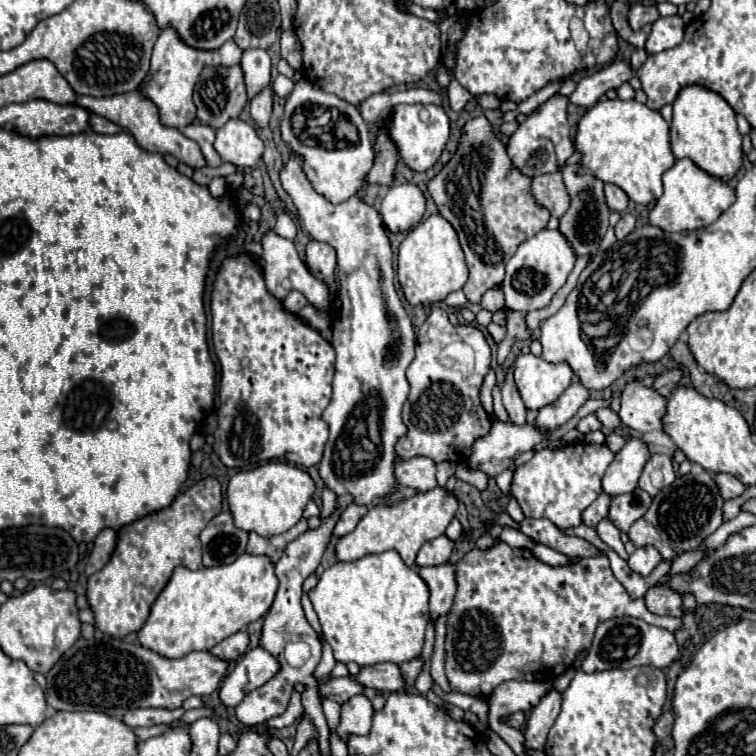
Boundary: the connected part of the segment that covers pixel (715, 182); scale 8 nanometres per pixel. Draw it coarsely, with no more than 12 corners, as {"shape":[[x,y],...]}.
{"shape":[[688,158],[662,174],[650,224],[686,232],[734,202],[730,182]]}

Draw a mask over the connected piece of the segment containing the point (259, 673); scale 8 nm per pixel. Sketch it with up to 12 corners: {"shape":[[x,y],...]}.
{"shape":[[264,648],[248,650],[220,684],[224,706],[280,670]]}

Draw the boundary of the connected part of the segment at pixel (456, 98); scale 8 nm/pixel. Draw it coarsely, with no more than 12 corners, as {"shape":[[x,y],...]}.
{"shape":[[456,80],[448,86],[448,102],[454,112],[470,100],[468,90]]}

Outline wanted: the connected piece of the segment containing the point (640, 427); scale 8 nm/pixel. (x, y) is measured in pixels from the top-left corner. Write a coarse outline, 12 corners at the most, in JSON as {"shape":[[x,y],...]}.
{"shape":[[634,382],[621,392],[618,415],[628,428],[662,430],[666,400]]}

